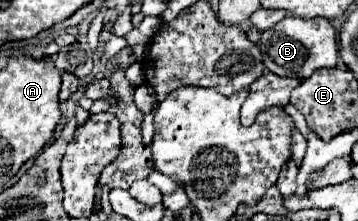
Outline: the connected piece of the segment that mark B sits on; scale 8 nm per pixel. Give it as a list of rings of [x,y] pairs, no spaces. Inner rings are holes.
[[[288,16],[280,20],[274,28],[262,32],[260,38],[260,52],[264,66],[278,76],[300,76],[306,80],[318,68],[334,68],[338,62],[338,48],[336,48],[336,32],[326,18],[310,18],[302,20],[296,16]]]

